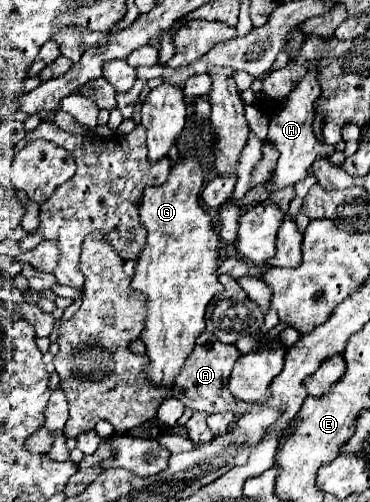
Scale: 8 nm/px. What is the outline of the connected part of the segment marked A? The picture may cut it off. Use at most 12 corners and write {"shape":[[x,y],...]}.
{"shape":[[202,332],[172,396],[190,410],[228,412],[240,350]]}

